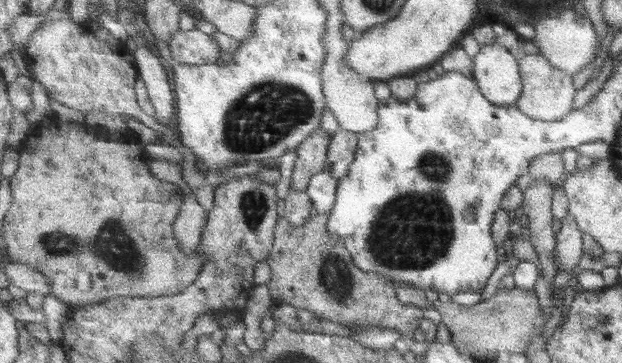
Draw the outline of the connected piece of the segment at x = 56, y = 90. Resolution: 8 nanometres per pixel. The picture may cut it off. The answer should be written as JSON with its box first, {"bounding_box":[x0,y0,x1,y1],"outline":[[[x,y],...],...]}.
{"bounding_box":[23,20,182,147],"outline":[[[72,20],[42,22],[29,40],[28,48],[23,50],[24,58],[28,62],[31,76],[46,85],[51,98],[84,114],[101,110],[135,116],[146,127],[158,132],[162,144],[166,142],[174,147],[182,146],[180,132],[176,132],[175,138],[175,128],[168,129],[156,116],[150,116],[142,110],[136,90],[138,76],[141,74],[135,54],[130,52],[125,42],[114,38],[114,34],[110,34],[110,30],[101,23],[84,24]]]}

